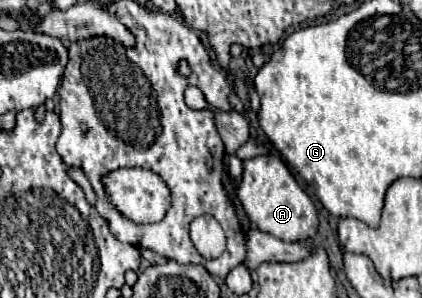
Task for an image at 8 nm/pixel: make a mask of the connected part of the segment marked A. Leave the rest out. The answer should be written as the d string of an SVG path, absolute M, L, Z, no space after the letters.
M277 154L243 160L243 176L237 182L237 198L241 200L251 224L275 238L281 238L285 242L299 242L317 232L319 220L311 198L297 184L297 180Z

